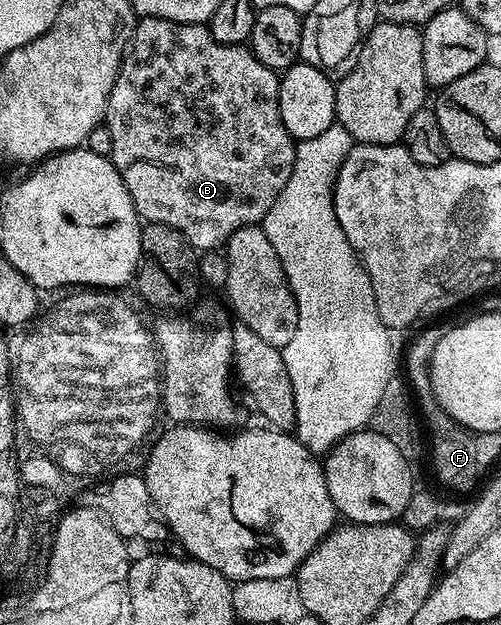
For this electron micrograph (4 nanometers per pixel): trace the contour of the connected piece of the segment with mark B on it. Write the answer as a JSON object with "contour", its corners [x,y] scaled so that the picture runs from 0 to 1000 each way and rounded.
{"contour":[[[289,27],[269,35],[259,72],[244,91],[236,122],[224,136],[224,149],[216,155],[208,200],[220,208],[224,219],[218,253],[228,269],[240,277],[277,346],[291,357],[325,357],[351,366],[387,398],[397,398],[395,395],[441,397],[451,384],[463,379],[463,373],[471,373],[481,363],[521,358],[535,334],[543,334],[559,302],[567,302],[567,290],[583,283],[583,264],[587,262],[591,226],[579,218],[559,187],[555,130],[557,122],[551,115],[527,106],[497,74],[431,66],[423,59],[417,42],[401,37],[353,37],[333,30]]]}

